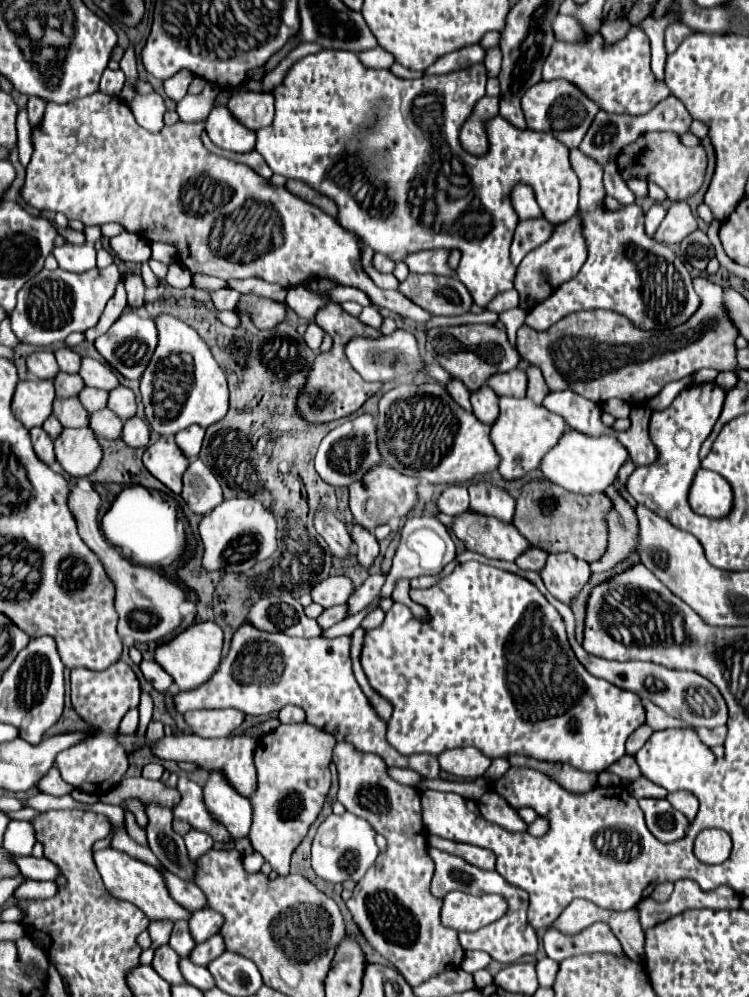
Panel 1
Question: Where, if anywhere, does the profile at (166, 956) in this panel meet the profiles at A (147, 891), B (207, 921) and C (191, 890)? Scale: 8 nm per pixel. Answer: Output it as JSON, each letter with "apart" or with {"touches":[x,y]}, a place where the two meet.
{"A":"apart","B":"apart","C":"apart"}

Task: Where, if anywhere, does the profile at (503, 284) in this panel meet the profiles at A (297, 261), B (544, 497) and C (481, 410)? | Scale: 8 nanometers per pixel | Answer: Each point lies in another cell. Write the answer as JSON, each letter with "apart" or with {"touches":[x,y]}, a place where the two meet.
{"A":{"touches":[347,228]},"B":"apart","C":"apart"}

